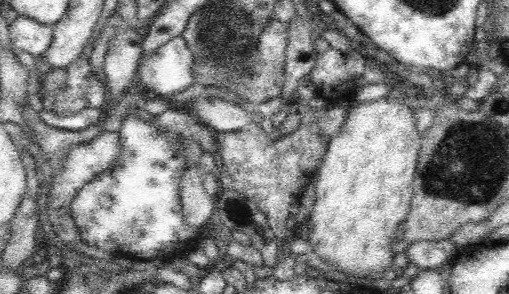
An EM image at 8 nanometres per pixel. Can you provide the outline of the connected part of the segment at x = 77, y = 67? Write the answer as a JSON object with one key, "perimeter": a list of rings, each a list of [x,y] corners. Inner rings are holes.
{"perimeter":[[[93,35],[79,59],[66,68],[67,79],[63,89],[42,97],[44,111],[66,116],[85,108],[107,108],[105,102],[107,86],[97,81],[89,63],[92,51],[96,47],[95,39]]]}

